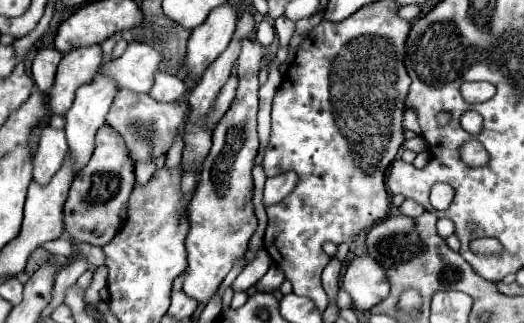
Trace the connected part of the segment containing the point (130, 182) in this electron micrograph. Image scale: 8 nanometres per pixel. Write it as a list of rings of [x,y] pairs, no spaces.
[[[108,125],[98,129],[96,147],[88,165],[76,175],[64,203],[64,231],[74,243],[106,245],[124,223],[124,203],[128,207],[134,189],[134,169],[128,163],[124,141]]]

